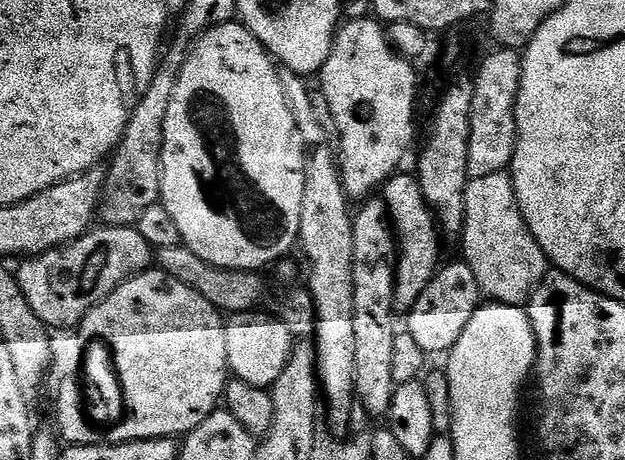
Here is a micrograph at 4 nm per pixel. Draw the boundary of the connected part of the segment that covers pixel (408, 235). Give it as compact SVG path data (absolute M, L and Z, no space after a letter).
M397 173L393 175L382 188L382 200L387 207L387 215L398 240L395 306L401 312L408 313L422 296L423 290L430 285L441 266L442 232L436 225L436 215L430 209L426 197L422 197L420 181L415 174Z

